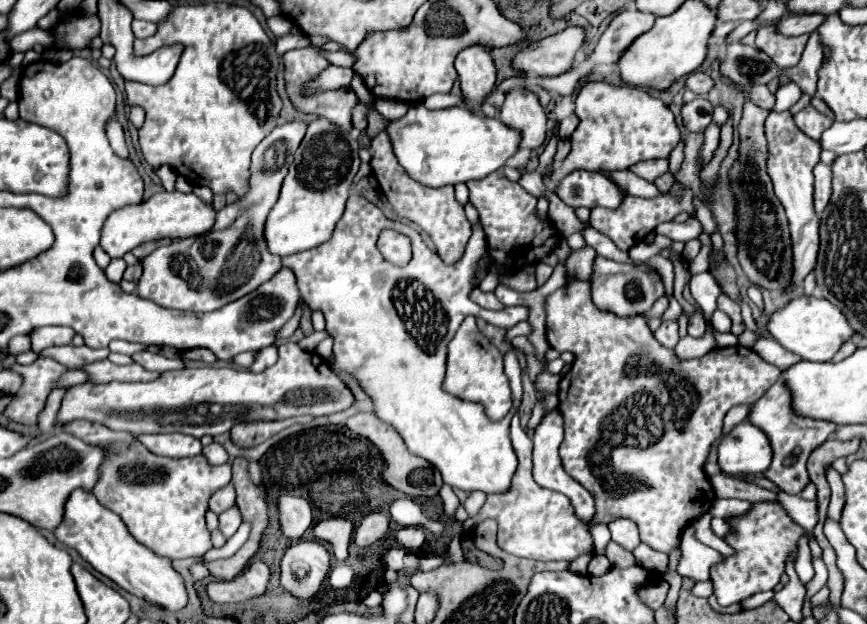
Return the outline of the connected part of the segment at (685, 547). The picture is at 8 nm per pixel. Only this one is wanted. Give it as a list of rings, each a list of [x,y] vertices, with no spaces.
[[[690,525],[682,535],[680,559],[676,571],[682,577],[694,578],[697,582],[707,581],[710,578],[710,569],[718,561],[724,561],[724,555],[698,541],[694,527]]]

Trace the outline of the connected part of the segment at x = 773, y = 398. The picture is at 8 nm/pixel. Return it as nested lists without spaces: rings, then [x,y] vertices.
[[[776,381],[776,385],[772,385],[772,389],[768,389],[768,393],[764,393],[764,397],[760,397],[760,401],[754,403],[752,413],[748,415],[748,419],[758,425],[770,439],[772,449],[774,449],[774,459],[770,469],[766,471],[766,477],[770,481],[774,481],[782,491],[798,495],[808,483],[808,471],[806,471],[806,461],[808,455],[822,445],[828,437],[832,437],[838,429],[836,423],[830,421],[820,421],[820,419],[808,419],[802,417],[798,413],[794,413],[792,409],[792,393],[790,389],[784,385],[784,381]]]

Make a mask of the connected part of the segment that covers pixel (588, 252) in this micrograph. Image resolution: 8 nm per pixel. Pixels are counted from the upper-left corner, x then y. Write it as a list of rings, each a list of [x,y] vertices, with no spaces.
[[[584,247],[580,251],[572,251],[572,255],[564,261],[566,267],[566,279],[578,279],[578,281],[588,281],[592,277],[592,261],[596,253],[592,247]]]

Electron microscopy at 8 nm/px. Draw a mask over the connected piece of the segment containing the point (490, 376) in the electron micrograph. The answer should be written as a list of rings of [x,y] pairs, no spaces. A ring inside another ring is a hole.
[[[466,317],[454,339],[448,345],[448,369],[444,379],[444,389],[460,399],[476,401],[486,407],[486,415],[492,421],[500,421],[512,407],[508,377],[504,375],[502,353],[478,331],[476,319]]]

